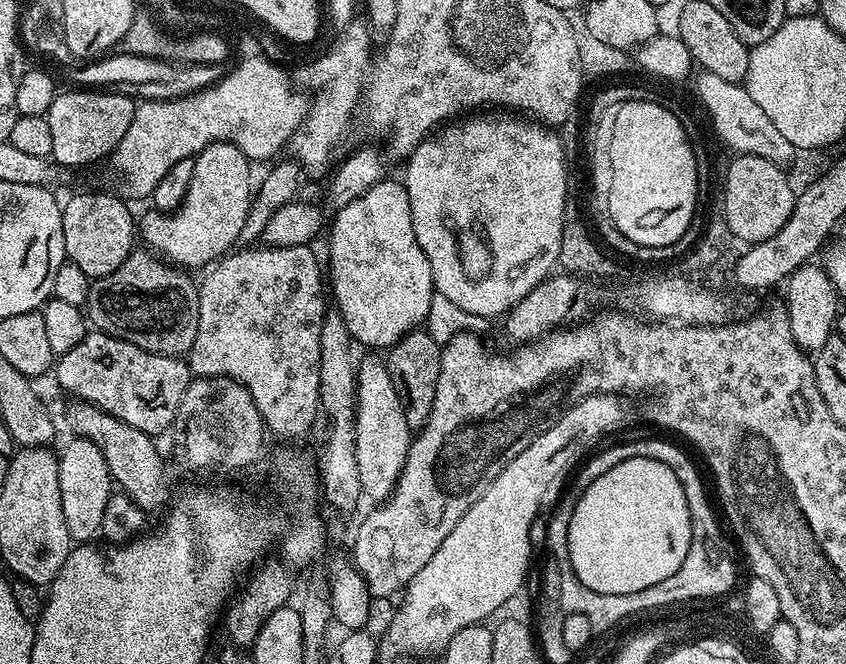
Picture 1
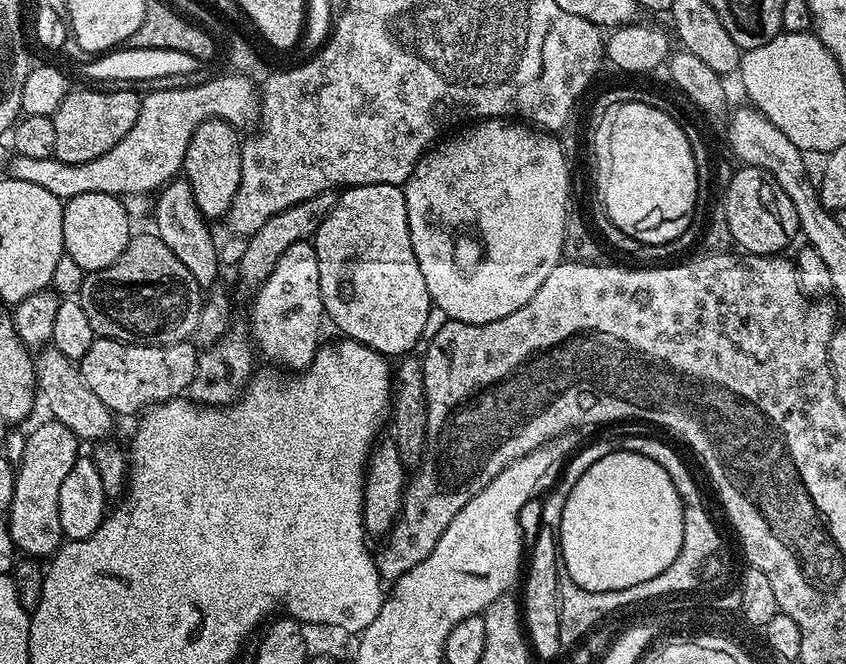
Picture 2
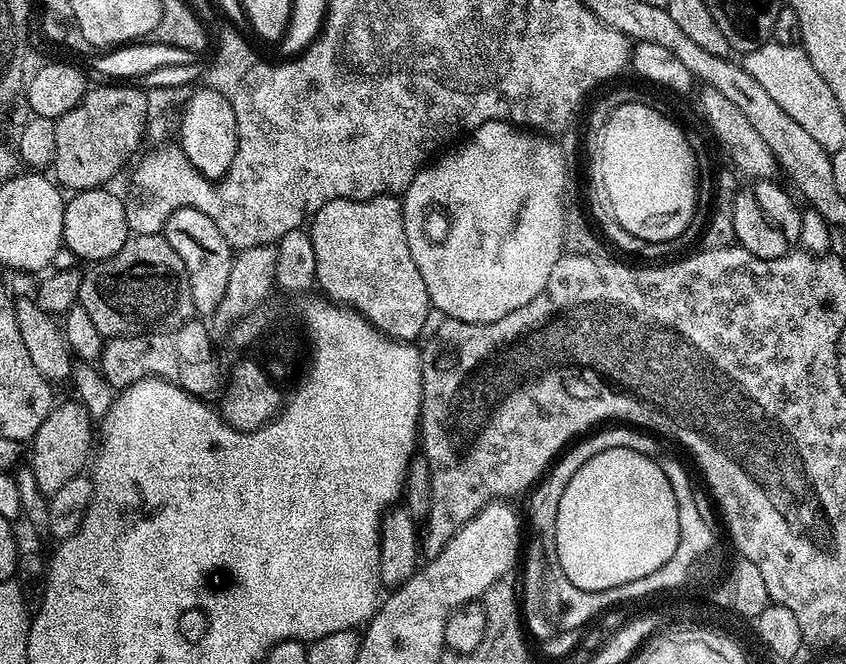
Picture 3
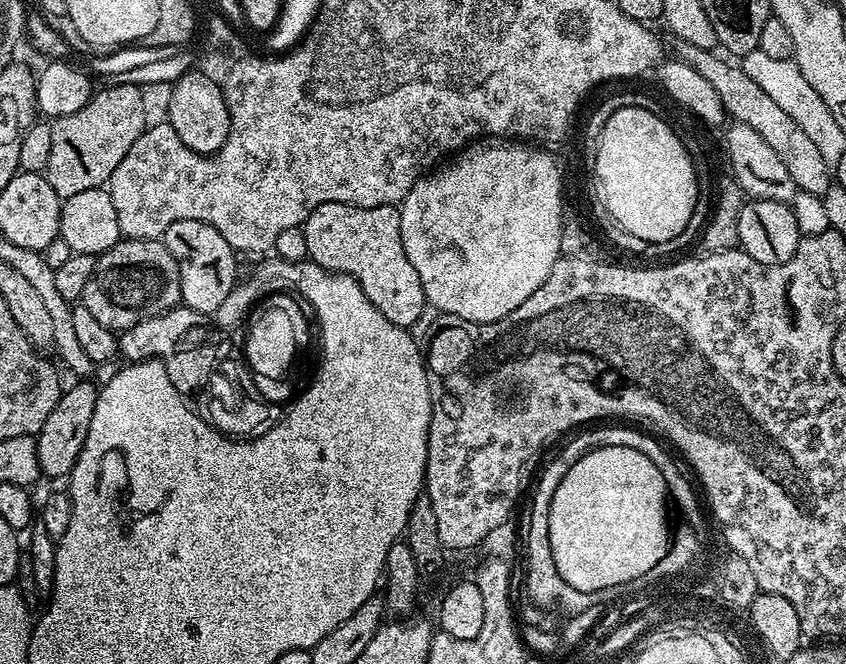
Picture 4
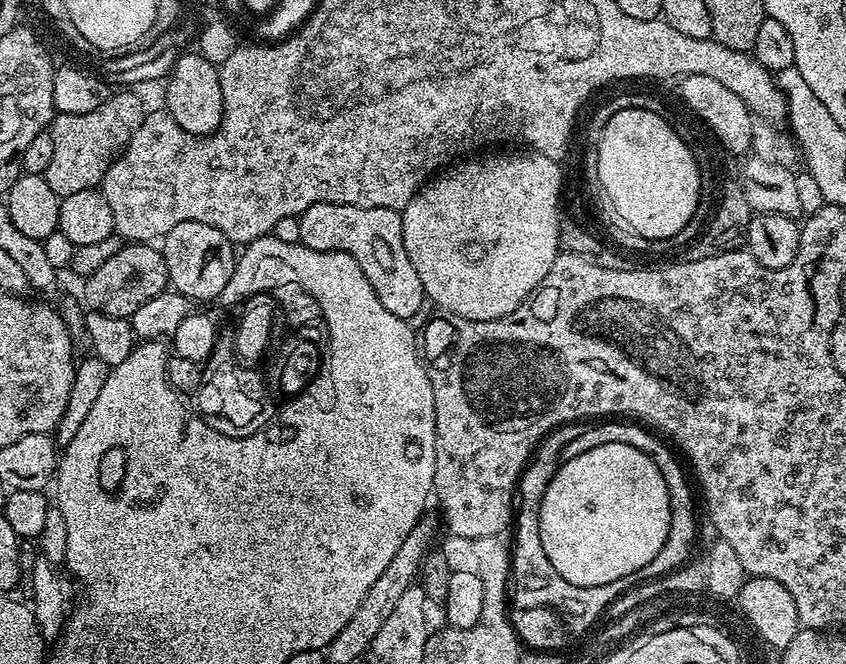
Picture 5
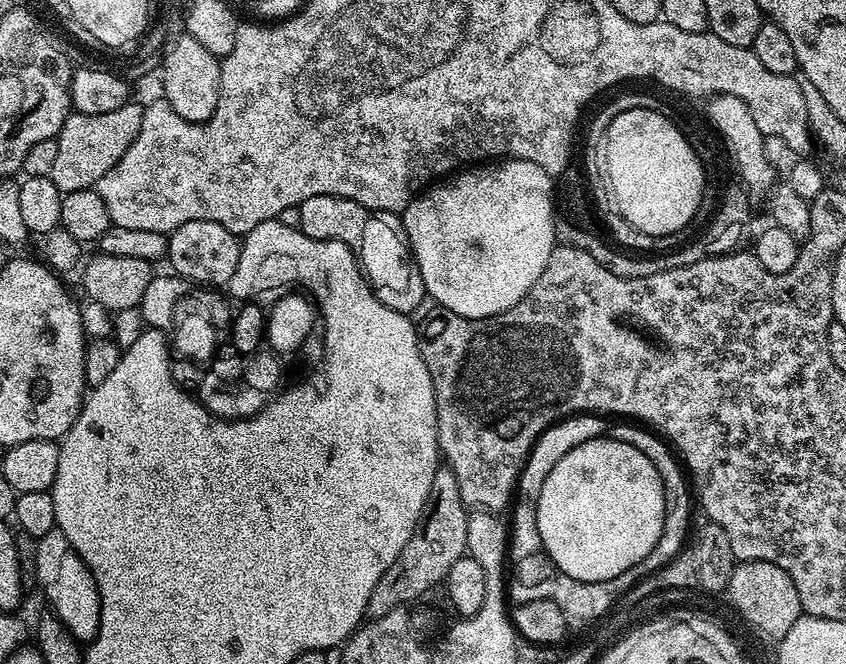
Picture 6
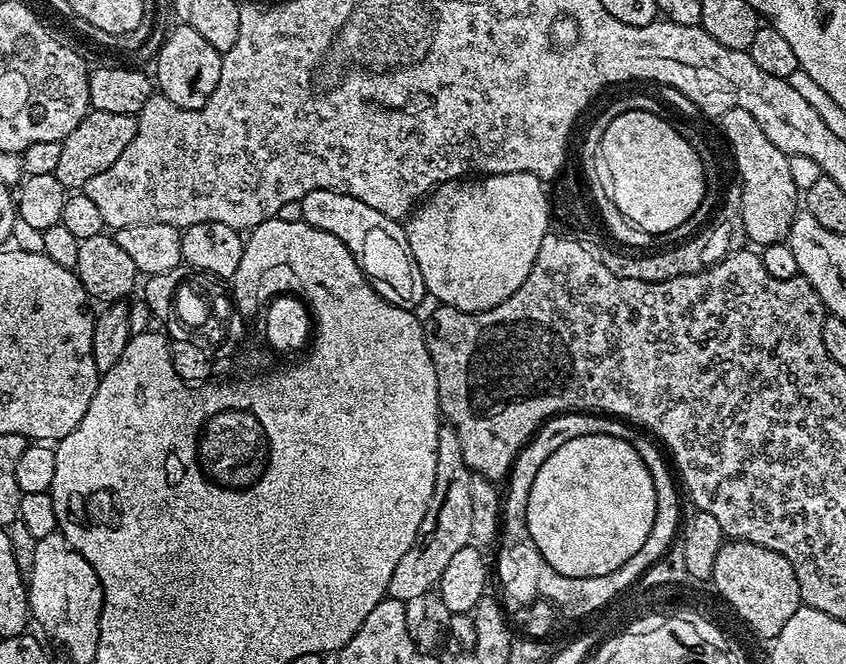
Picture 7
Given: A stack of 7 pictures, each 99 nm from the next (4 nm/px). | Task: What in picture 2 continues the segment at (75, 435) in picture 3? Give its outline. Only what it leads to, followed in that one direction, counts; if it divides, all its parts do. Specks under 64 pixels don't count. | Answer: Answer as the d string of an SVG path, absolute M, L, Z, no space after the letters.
M53 418L46 420L45 424L27 433L14 482L14 502L7 511L12 542L28 558L51 557L60 547L64 531L58 518L58 494L62 490L62 482L66 482L66 474L70 474L70 466L74 466L74 462L82 456L81 439L62 422Z

